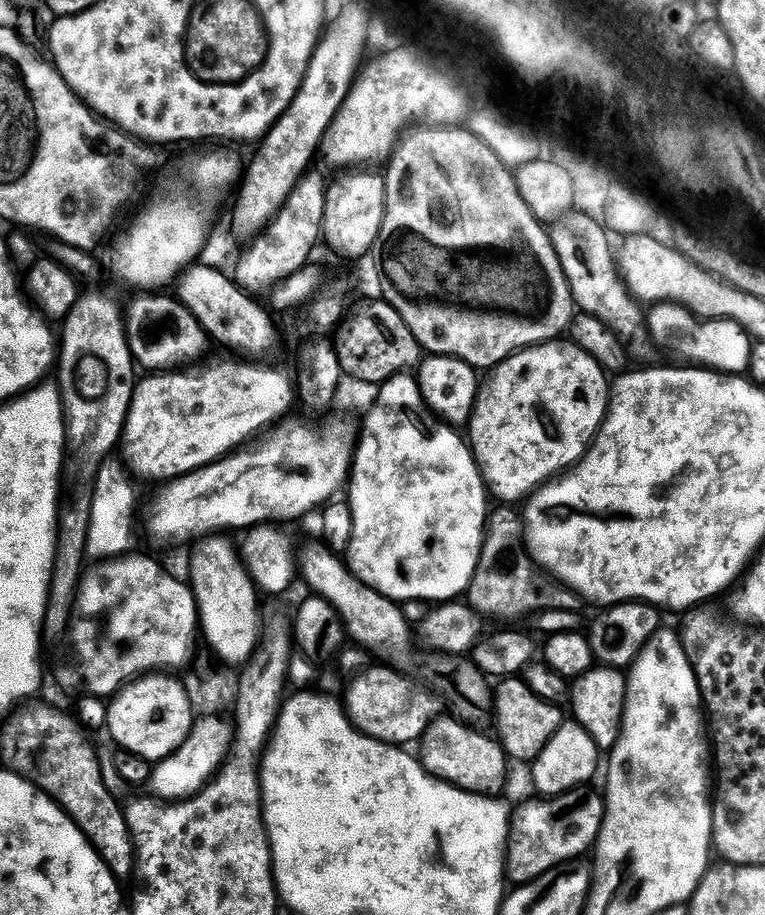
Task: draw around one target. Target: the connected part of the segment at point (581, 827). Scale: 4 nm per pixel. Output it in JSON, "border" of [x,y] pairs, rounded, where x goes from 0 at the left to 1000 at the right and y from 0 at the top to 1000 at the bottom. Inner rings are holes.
{"border":[[[749,863],[736,870],[699,872],[668,889],[659,948],[671,967],[690,966],[723,949],[741,945],[749,938],[762,937],[758,934],[780,921],[790,895],[790,874],[774,870],[763,879],[761,867]]]}

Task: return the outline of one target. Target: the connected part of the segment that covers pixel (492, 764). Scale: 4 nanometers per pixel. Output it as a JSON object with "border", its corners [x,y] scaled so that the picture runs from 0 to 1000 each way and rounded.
{"border":[[[596,785],[566,786],[548,810],[546,830],[563,848],[582,852],[595,861],[618,866],[622,870],[652,871],[664,852],[664,831],[646,810],[618,798]]]}

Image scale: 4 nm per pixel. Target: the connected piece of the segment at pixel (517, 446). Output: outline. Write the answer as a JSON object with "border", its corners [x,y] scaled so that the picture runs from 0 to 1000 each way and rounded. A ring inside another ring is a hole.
{"border":[[[712,374],[693,380],[686,380],[682,385],[675,385],[665,393],[658,393],[642,403],[638,416],[626,421],[622,430],[622,443],[617,449],[614,469],[614,489],[617,497],[622,501],[622,508],[627,510],[627,518],[633,521],[634,530],[641,534],[642,541],[654,545],[654,549],[675,549],[697,539],[701,534],[714,529],[722,521],[746,513],[763,502],[778,475],[784,470],[784,464],[790,461],[790,456],[795,454],[795,439],[797,436],[797,415],[793,415],[791,403],[770,385],[763,385],[757,377],[749,374]]]}

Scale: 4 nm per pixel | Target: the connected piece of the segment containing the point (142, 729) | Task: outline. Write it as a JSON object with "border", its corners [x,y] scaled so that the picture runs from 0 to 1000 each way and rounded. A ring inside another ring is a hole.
{"border":[[[188,737],[162,748],[141,769],[140,803],[146,803],[165,822],[200,833],[214,831],[243,811],[251,801],[254,781],[244,754],[225,737]]]}

